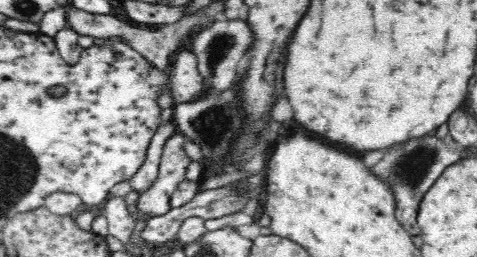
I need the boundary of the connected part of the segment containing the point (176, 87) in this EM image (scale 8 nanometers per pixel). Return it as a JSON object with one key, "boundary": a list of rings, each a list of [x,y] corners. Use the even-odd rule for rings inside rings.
{"boundary":[[[212,20],[207,26],[194,26],[190,30],[190,36],[186,42],[179,48],[176,53],[176,60],[173,63],[173,69],[168,76],[168,89],[174,105],[180,103],[193,102],[198,99],[197,95],[203,93],[205,89],[205,78],[199,74],[198,59],[192,52],[190,45],[187,43],[194,35],[199,35],[201,31],[207,31],[211,27]]]}

